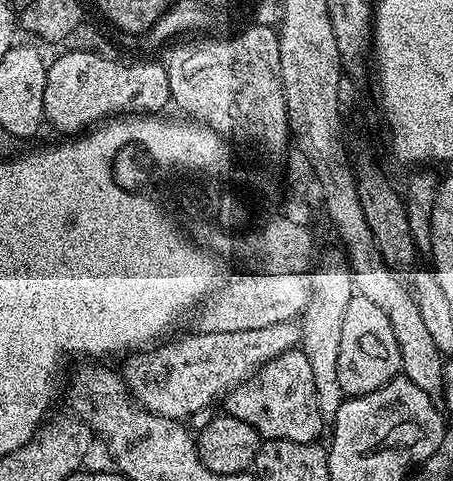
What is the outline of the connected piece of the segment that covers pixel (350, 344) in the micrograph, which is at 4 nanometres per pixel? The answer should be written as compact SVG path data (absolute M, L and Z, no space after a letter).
M355 294L352 295L349 307L345 309L345 326L341 330L341 355L337 358L337 378L341 381L341 390L344 397L364 396L390 380L396 379L402 373L401 350L397 346L397 338L393 334L393 326L381 306L369 302L369 298Z

